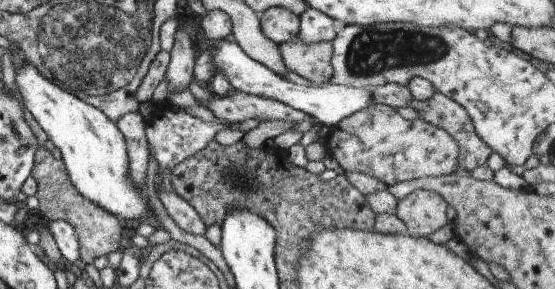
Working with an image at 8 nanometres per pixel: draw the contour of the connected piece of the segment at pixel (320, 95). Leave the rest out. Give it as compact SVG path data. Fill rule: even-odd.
M225 39L216 40L216 45L210 49L212 53L212 63L216 71L220 71L231 89L242 91L248 95L256 97L274 99L295 109L304 112L310 118L333 128L341 119L348 117L361 109L366 109L372 105L372 91L370 88L350 88L346 85L328 84L322 87L301 86L290 83L277 73L270 71L261 63L250 59L236 42L228 43Z

